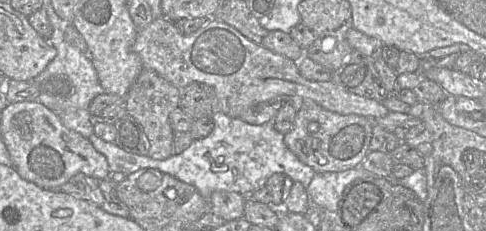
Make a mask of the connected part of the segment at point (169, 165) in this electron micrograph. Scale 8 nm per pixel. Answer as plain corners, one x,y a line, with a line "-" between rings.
222,111
216,113
212,119
214,128
207,137
193,140
182,153
173,154
164,160
129,153
114,142
104,141
95,133
88,139
95,149
106,157
110,174
121,172
129,175
143,168
158,169
193,185
206,200
218,190
235,191
248,196
256,189
266,186
271,175
281,173
304,186
312,206
335,212
345,188
354,180
373,174
361,166
342,172
316,173
313,168
302,163
286,146
284,135
275,129
273,121
253,125
240,118
232,118

